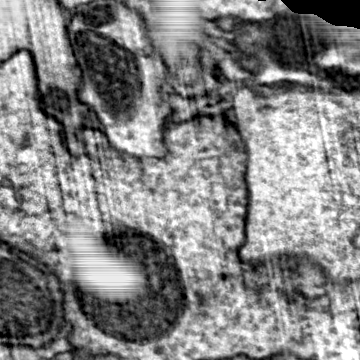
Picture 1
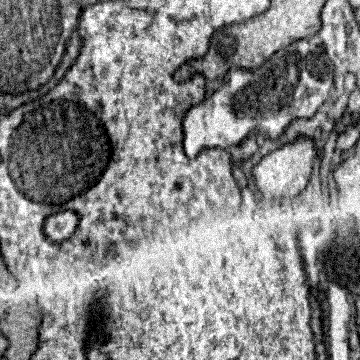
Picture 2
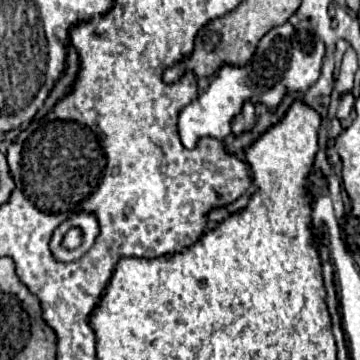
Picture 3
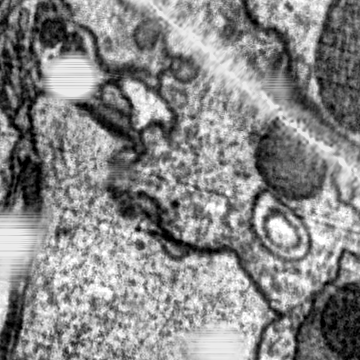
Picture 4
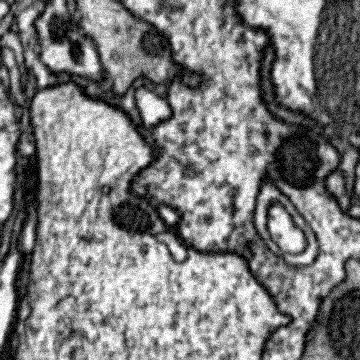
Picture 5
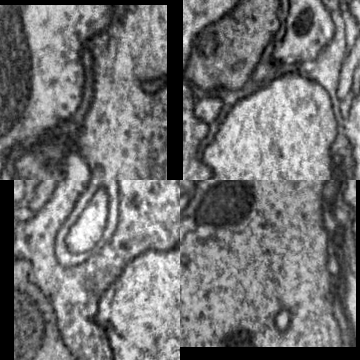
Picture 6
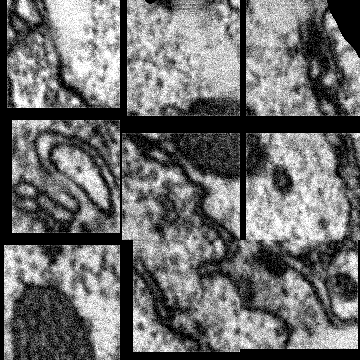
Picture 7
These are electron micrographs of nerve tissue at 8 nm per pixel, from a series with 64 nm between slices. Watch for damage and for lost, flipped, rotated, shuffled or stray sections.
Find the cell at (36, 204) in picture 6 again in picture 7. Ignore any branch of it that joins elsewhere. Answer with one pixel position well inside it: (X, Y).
(59, 214)

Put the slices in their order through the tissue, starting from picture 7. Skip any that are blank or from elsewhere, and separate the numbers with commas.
7, 6, 5, 4, 3, 2, 1

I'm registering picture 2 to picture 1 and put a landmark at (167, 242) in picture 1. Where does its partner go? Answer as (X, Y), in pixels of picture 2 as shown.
(109, 182)

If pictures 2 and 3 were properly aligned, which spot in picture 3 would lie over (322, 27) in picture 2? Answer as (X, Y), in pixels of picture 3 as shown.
(305, 5)

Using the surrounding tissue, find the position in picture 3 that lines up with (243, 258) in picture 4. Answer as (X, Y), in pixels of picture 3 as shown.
(110, 263)

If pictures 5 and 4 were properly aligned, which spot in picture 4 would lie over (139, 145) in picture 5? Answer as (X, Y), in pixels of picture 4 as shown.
(133, 140)

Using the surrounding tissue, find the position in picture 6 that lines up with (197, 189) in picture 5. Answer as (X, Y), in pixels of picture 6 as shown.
(175, 189)

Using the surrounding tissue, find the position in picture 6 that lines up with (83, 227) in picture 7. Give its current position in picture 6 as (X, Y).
(48, 168)

